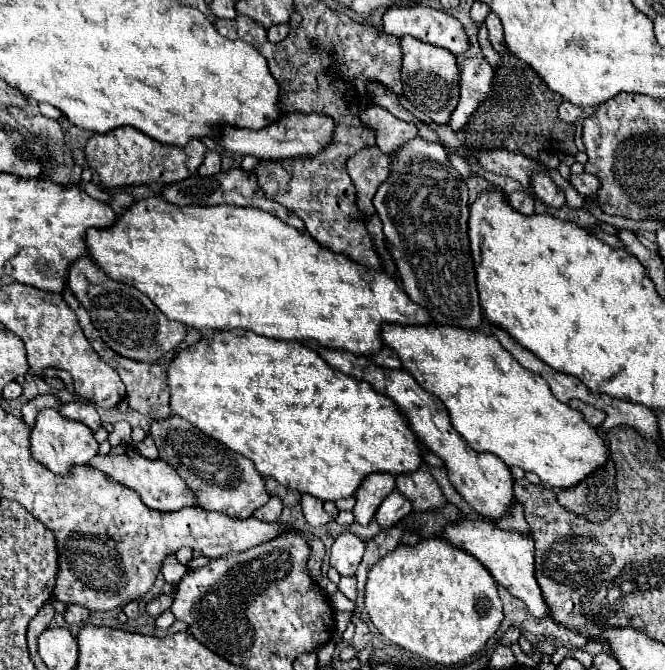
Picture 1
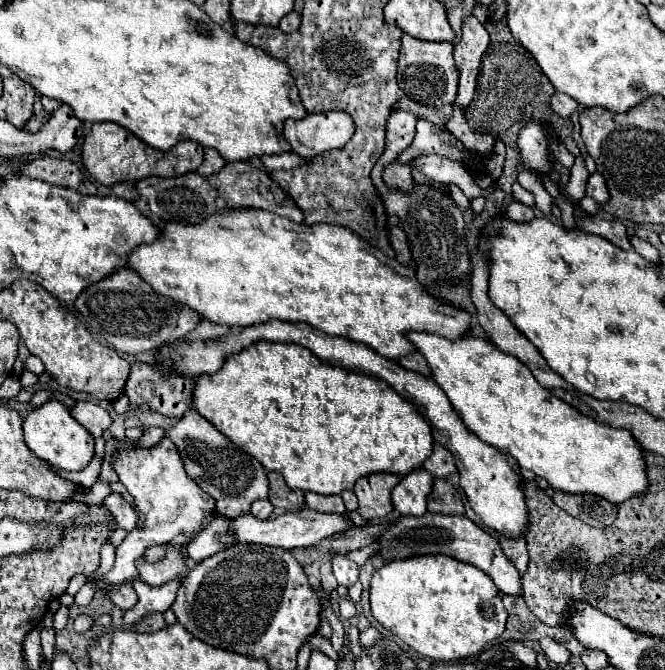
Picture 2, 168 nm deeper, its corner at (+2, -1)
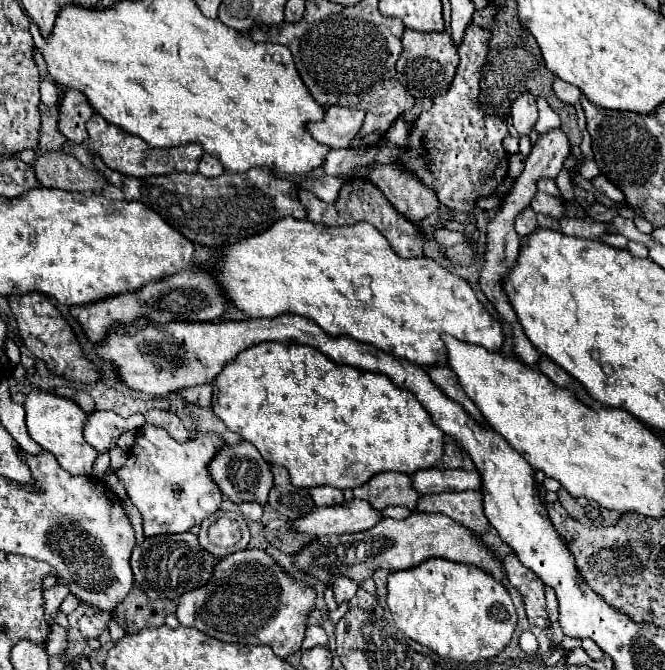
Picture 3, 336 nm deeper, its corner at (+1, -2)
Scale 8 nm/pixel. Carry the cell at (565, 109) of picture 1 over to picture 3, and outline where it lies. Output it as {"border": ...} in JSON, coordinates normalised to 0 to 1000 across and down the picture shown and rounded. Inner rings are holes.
{"border":[[[835,116],[835,122],[832,122],[832,137],[850,155],[865,155],[874,146],[874,134],[871,131],[865,131],[865,128],[841,119],[841,116]]]}

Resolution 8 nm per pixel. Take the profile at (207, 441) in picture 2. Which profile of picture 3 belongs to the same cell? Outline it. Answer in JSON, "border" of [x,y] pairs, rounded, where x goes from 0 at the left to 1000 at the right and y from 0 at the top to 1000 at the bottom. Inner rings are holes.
{"border":[[[362,657],[353,666],[338,663],[335,672],[329,672],[323,678],[320,690],[314,690],[314,710],[329,725],[332,737],[341,740],[353,752],[362,752],[362,749],[402,752],[402,740],[405,740],[405,731],[411,725],[408,696],[392,684],[386,669],[380,669],[371,657]]]}

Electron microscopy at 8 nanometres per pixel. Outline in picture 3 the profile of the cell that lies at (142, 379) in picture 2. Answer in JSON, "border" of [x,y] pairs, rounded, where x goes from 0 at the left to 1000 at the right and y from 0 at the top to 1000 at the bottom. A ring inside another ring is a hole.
{"border":[[[302,573],[302,576],[287,576],[278,582],[263,585],[269,594],[275,594],[284,603],[314,609],[317,606],[317,591],[320,591],[320,573]]]}

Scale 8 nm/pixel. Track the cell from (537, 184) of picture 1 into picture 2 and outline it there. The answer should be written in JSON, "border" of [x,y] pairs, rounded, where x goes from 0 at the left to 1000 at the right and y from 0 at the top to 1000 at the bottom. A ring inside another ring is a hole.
{"border":[[[806,178],[791,181],[779,199],[779,222],[791,252],[806,258],[827,258],[830,240],[824,237],[824,213],[818,207],[818,193]]]}

